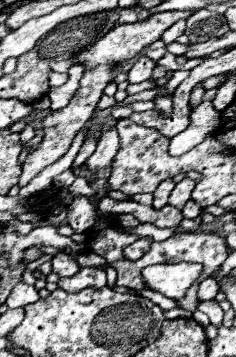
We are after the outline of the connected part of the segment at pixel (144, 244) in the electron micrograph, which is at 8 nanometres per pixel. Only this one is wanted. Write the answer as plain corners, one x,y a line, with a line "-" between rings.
140,237
136,243
132,243
130,247
124,249
124,255
126,255
128,259
136,261
136,259
140,259
140,255
144,255
144,253
150,249
150,243
152,243
152,239
148,239
148,237

